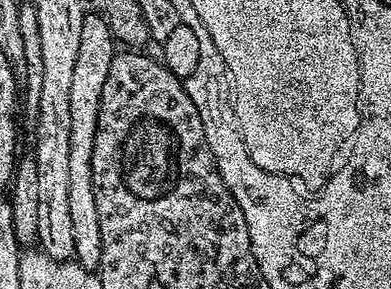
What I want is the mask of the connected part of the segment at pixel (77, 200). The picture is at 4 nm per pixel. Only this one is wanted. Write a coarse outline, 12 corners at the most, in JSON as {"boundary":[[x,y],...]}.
{"boundary":[[86,21],[70,84],[74,259],[95,272],[98,109],[118,42]]}

